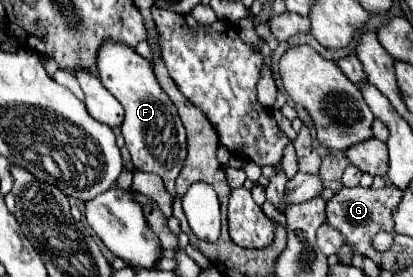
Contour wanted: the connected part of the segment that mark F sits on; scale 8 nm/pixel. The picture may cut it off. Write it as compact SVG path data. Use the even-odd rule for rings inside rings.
M109 41L109 45L101 45L101 53L97 53L97 75L103 87L125 109L121 133L125 137L125 147L129 149L135 169L159 175L171 197L177 197L175 179L187 157L185 129L175 105L157 83L151 63L137 55L135 49L129 49L129 45L113 45Z

